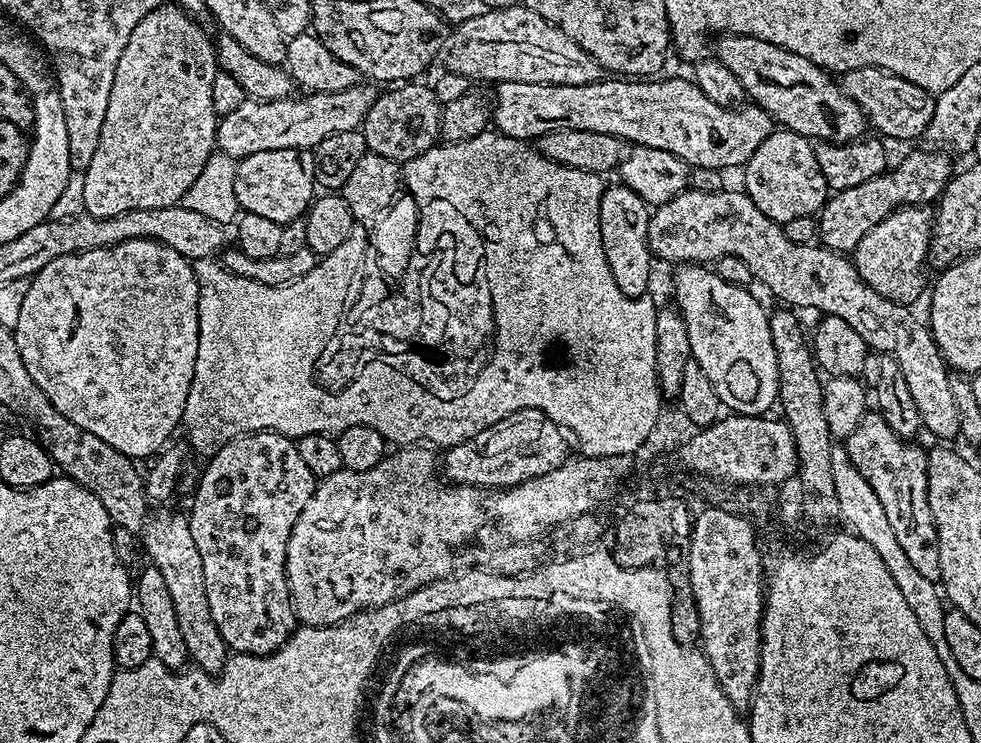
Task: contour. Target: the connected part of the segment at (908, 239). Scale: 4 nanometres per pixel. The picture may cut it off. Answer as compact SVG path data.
M903 206L893 210L874 225L850 252L851 262L861 280L865 280L880 296L899 297L910 284L911 268L918 267L920 259L929 255L930 229L934 220L918 207Z

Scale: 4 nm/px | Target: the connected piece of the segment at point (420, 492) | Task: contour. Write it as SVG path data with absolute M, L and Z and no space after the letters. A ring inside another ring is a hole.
M400 448L397 452L391 452L389 451L375 463L369 463L367 466L341 466L317 483L314 494L306 502L302 514L298 514L298 522L294 522L294 530L288 543L288 574L291 587L299 599L301 596L304 600L317 600L318 603L325 604L328 608L345 608L345 613L352 614L359 609L386 604L388 601L393 601L401 594L407 594L423 584L430 584L434 580L451 577L453 573L465 566L488 566L488 563L495 558L495 550L486 541L476 540L473 544L468 544L479 534L480 519L484 516L484 504L480 501L480 498L482 499L481 489L467 484L445 482L441 479L438 475L437 457L435 460L428 448Z

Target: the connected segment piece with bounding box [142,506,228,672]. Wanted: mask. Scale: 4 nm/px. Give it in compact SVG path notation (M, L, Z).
M162 506L147 519L142 531L144 546L151 554L151 563L162 572L166 585L172 596L172 603L178 618L185 648L189 657L194 657L205 671L216 672L225 667L228 660L228 645L210 613L210 600L206 593L206 578L203 573L201 554L194 543L189 528L188 516L174 514L171 507Z

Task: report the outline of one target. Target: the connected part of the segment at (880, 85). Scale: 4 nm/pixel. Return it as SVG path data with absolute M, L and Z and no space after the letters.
M881 68L849 69L843 75L842 84L847 95L863 109L871 127L873 124L887 139L910 140L918 137L927 131L936 112L935 97L927 89Z

